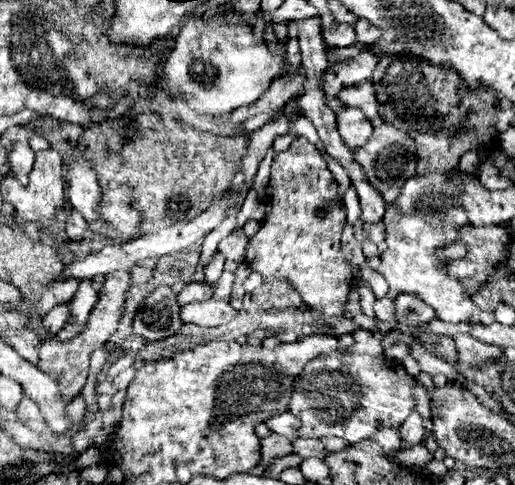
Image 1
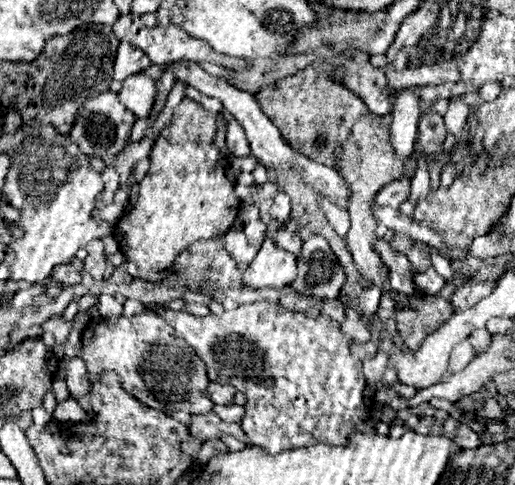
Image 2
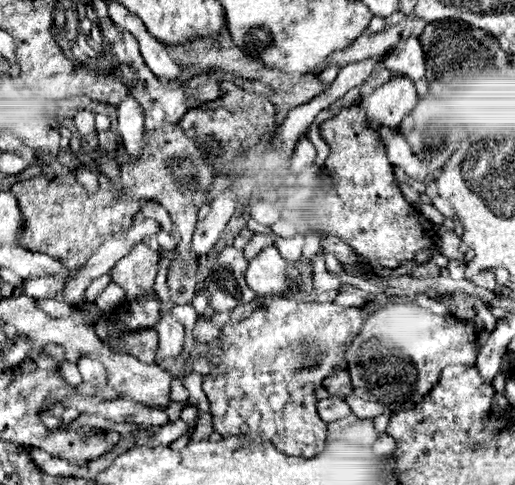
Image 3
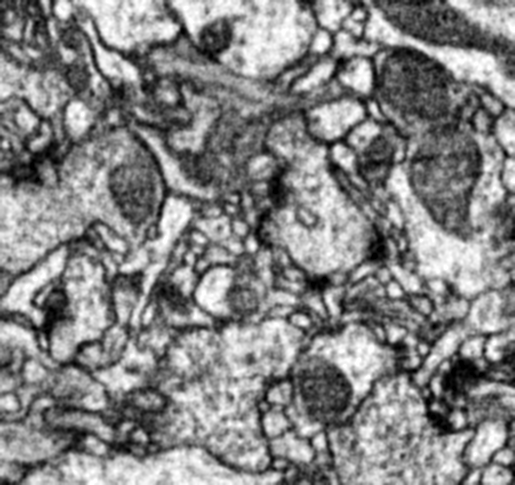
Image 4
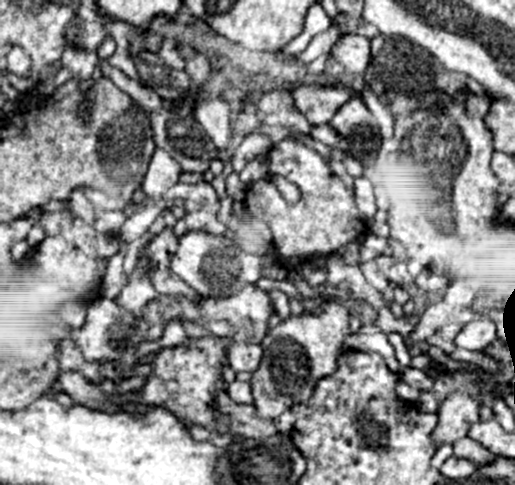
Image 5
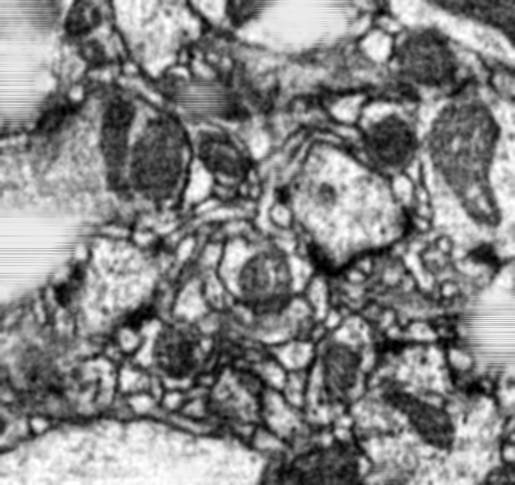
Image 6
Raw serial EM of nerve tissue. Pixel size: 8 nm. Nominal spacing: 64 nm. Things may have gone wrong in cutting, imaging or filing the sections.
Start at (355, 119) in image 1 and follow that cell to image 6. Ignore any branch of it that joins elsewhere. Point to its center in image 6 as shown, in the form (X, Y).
(345, 109)

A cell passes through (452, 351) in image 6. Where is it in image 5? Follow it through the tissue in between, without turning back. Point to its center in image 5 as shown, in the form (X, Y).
(415, 378)

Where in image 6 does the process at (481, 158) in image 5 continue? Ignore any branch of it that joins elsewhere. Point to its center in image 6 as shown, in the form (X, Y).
(485, 187)

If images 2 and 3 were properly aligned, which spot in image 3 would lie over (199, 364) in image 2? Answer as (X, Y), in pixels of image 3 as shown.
(355, 357)

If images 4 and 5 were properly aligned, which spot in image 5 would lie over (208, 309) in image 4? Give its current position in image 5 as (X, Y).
(184, 273)

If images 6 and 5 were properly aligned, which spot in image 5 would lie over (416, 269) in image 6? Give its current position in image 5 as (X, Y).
(372, 278)

